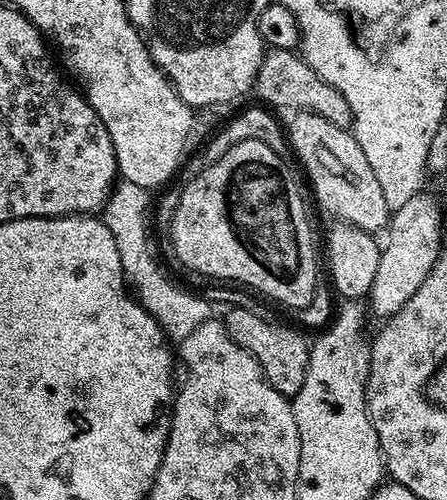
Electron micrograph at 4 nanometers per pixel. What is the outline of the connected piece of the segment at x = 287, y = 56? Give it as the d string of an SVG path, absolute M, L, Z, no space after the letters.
M267 48L262 54L260 71L254 80L254 89L258 93L257 100L265 103L271 110L290 109L289 111L305 111L320 115L320 119L328 119L341 129L350 129L352 114L344 95L332 87L332 83L324 83L320 75L312 69L301 52L292 49Z

